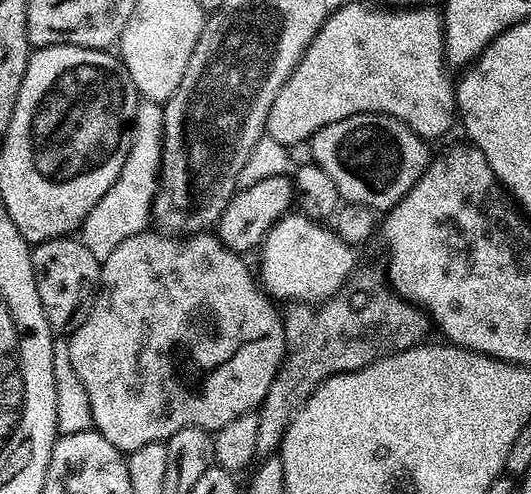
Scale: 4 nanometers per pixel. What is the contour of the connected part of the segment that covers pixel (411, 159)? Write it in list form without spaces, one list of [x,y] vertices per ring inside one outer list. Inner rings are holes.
[[[355,113],[346,119],[338,119],[338,123],[330,123],[319,129],[310,142],[311,160],[322,167],[322,171],[326,171],[330,179],[334,179],[334,187],[338,187],[341,198],[359,205],[369,205],[377,211],[387,211],[400,202],[424,174],[430,160],[430,152],[424,145],[427,145],[425,138],[418,136],[398,119],[381,113]]]

